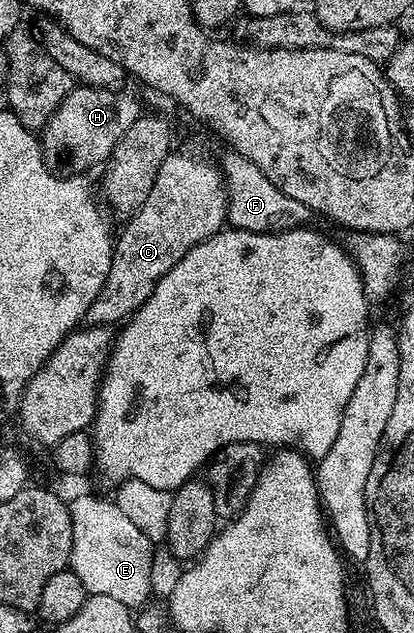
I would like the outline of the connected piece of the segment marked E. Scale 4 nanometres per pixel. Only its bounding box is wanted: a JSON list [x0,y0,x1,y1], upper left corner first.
[70,496,153,610]

